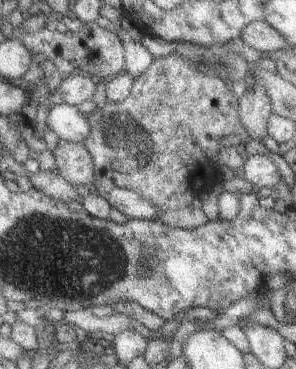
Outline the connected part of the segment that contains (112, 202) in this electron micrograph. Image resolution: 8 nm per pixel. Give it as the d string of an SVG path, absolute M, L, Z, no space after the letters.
M111 188L105 200L111 208L116 208L130 219L156 219L158 210L155 204L140 196L132 189Z

